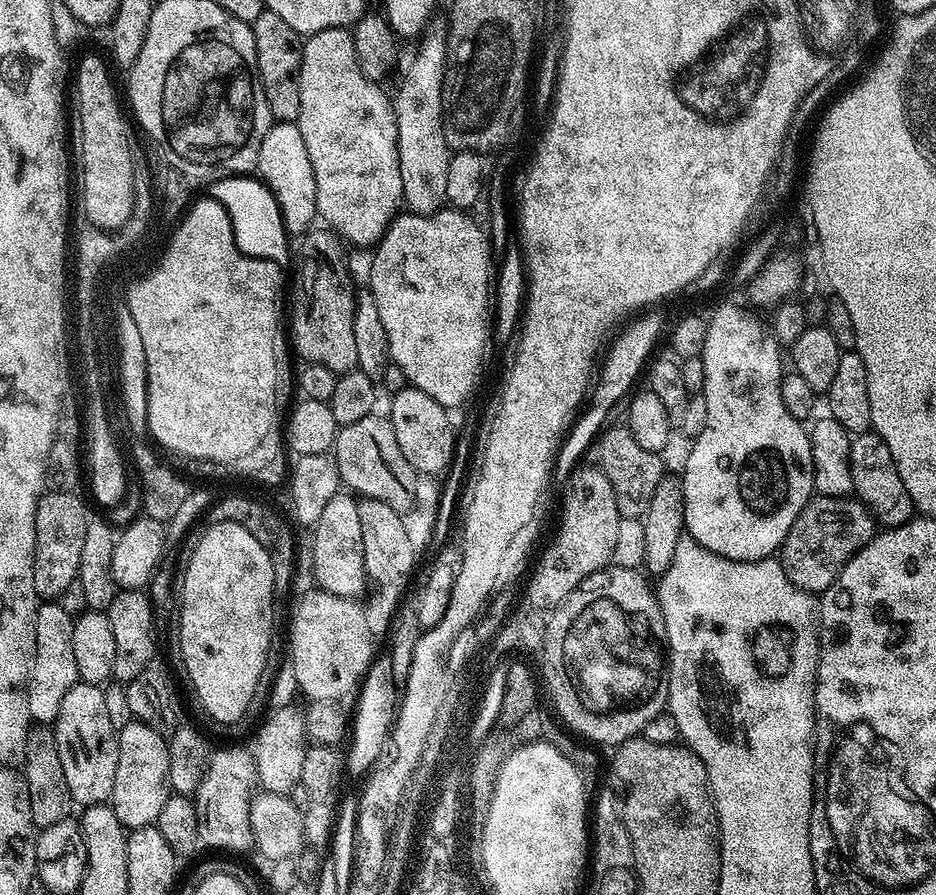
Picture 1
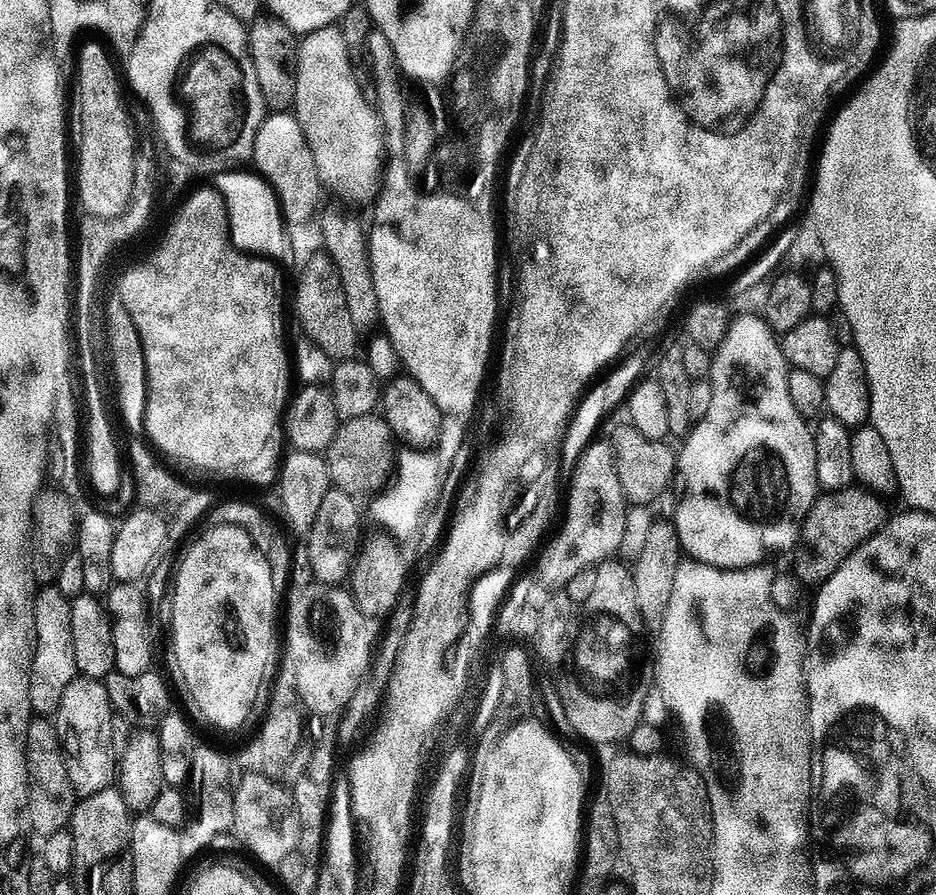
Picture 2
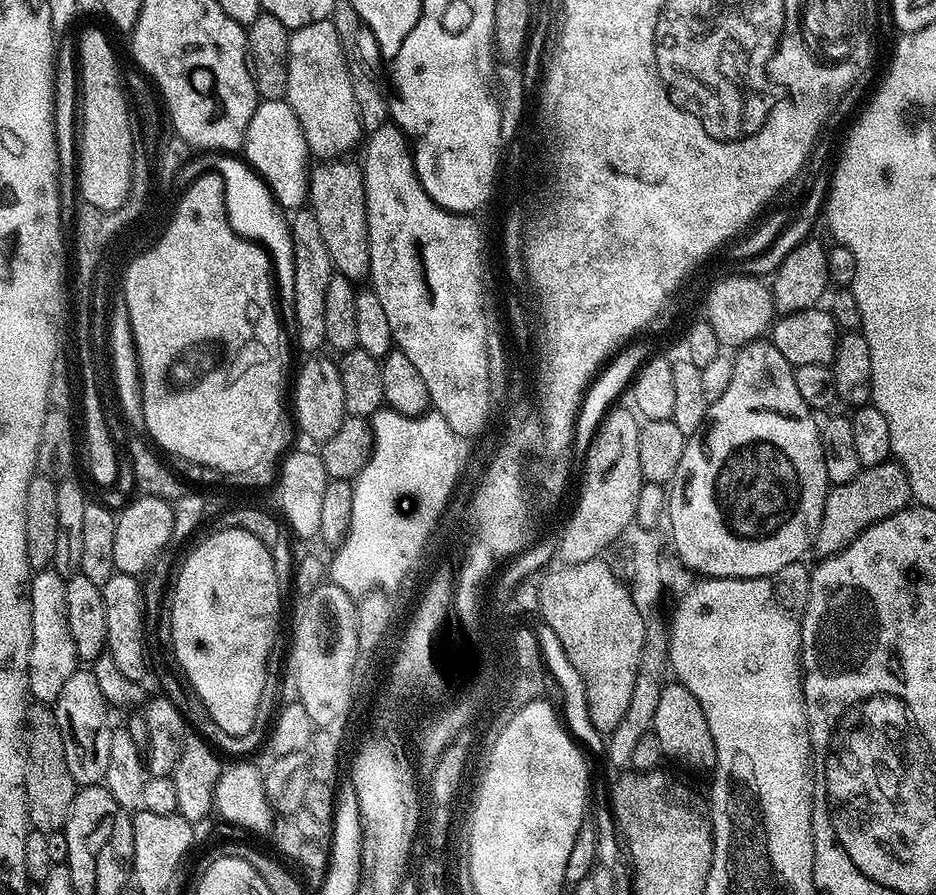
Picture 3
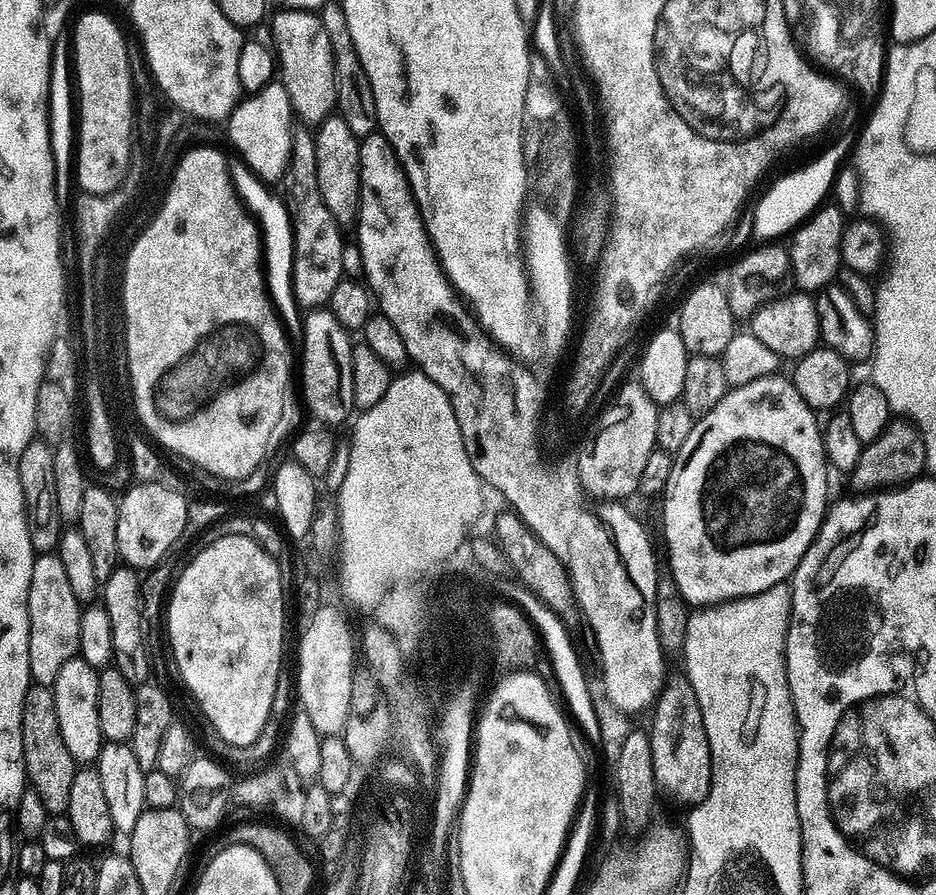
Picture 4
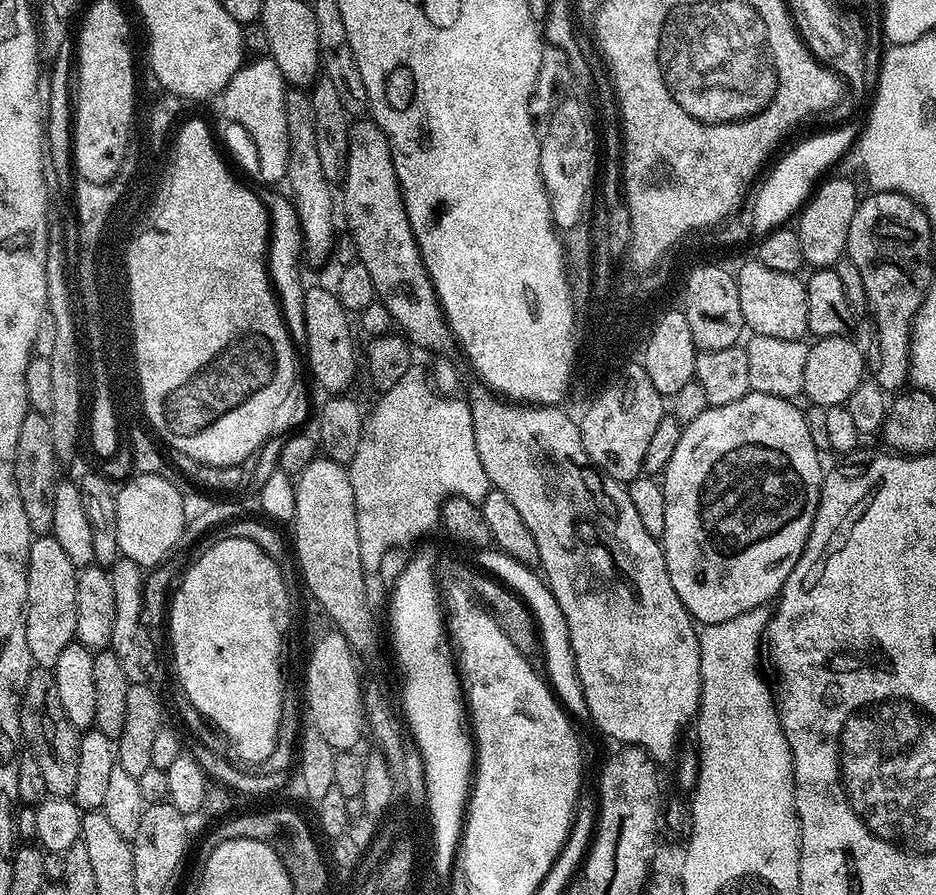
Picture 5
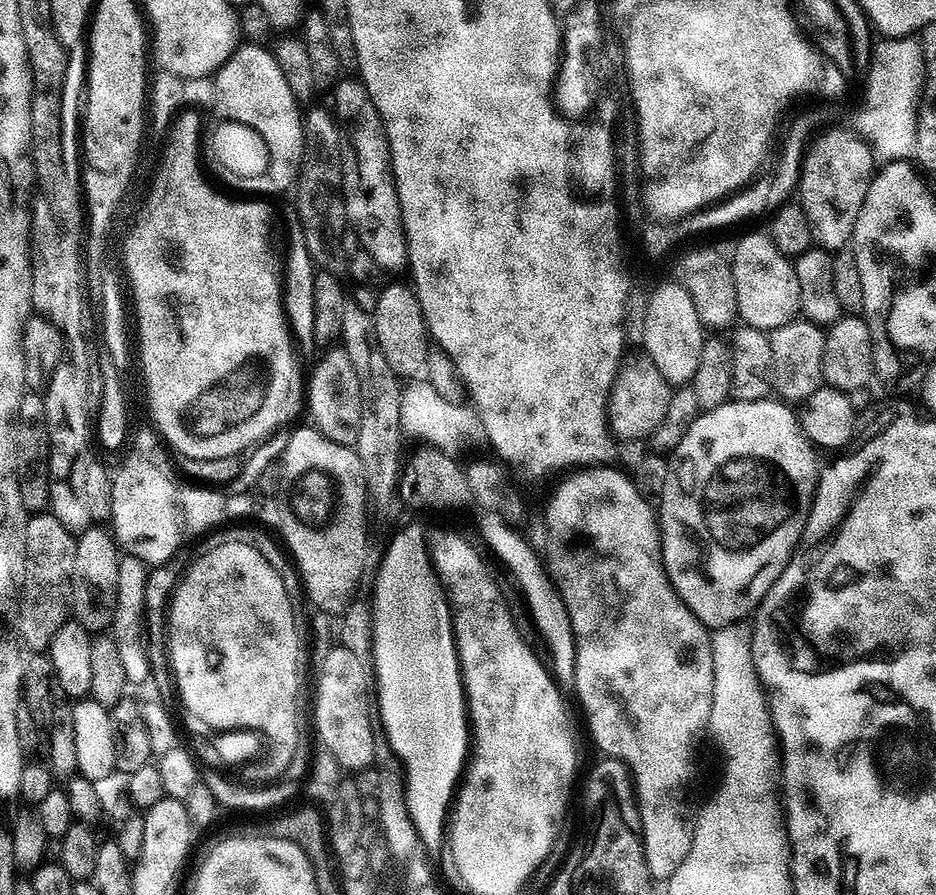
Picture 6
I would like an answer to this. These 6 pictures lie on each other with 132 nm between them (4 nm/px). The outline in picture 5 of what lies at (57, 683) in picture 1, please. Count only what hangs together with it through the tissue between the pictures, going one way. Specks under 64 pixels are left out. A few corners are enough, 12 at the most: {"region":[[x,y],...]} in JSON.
{"region":[[50,534],[28,555],[26,646],[55,669],[76,640],[78,569]]}

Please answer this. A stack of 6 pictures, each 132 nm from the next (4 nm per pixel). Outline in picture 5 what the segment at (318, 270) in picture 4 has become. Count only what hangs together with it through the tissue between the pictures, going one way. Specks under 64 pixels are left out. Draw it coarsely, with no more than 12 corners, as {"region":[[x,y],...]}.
{"region":[[303,87],[284,93],[287,191],[303,259],[324,264],[336,244],[338,204],[314,138]]}

